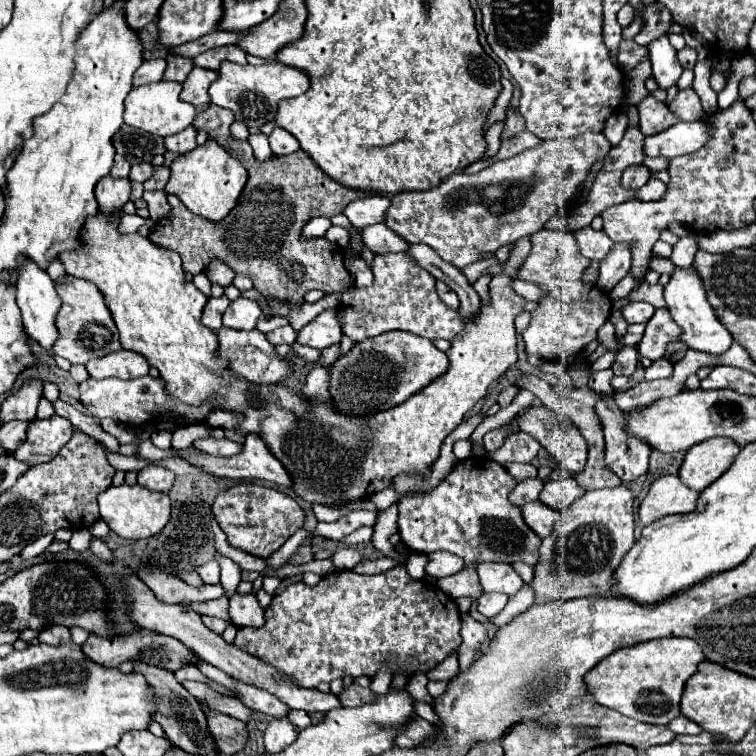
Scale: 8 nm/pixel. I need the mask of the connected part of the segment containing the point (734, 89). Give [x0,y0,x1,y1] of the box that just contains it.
[718,78,738,108]

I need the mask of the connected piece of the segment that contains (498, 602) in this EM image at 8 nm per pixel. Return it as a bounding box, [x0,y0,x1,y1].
[478,592,508,618]

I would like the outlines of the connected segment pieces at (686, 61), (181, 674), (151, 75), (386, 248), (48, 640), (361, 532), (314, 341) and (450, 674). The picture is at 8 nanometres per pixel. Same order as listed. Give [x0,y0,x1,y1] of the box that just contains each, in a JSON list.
[[677,46,697,68],[174,664,209,683],[134,60,166,86],[362,222,408,254],[38,624,70,646],[342,526,373,546],[296,308,342,350],[428,652,458,680]]

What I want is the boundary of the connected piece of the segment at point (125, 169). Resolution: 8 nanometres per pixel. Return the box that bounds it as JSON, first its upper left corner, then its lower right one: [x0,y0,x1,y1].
[110,154,130,178]

